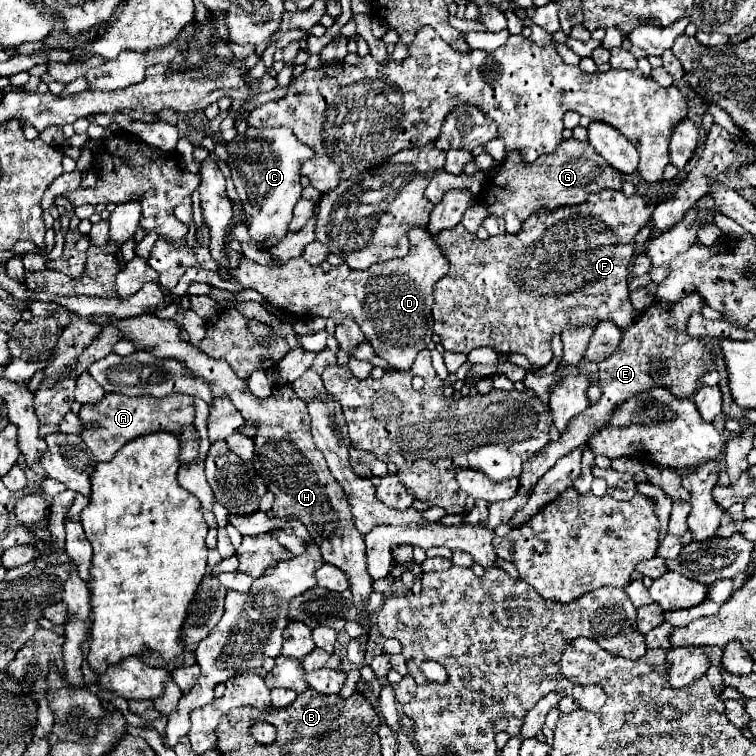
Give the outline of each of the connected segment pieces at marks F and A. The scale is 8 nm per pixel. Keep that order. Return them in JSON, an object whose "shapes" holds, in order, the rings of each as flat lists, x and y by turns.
{"shapes":[[[603,190,599,194,591,194,587,198,587,202,579,204,579,206,569,206,569,208,561,208,561,210,555,210,555,212,545,212,545,210,539,210,537,214,529,216,525,222,523,222,523,228,519,234,503,234,503,236,495,236,495,238,487,238,487,240,479,240,475,234,471,234,469,230,465,230,461,224,457,224,455,228,451,230,443,230,439,232,437,236,437,244,441,248,441,252,447,256,449,260,449,272,447,276,443,276,433,292,435,292,435,304,433,304,433,320,435,320,435,334,441,338,441,344,445,350,449,352,463,352,463,354,469,354,473,348,481,348,481,346,487,346,487,348,493,348,495,352,509,352,509,354,523,354,533,366,547,366,551,360,553,360,553,350,551,350,551,338,553,334,561,334,563,328,567,326,575,326,575,324,595,324,599,320,611,320,615,322,617,328,627,328,633,324,635,320,635,308,629,300,629,290,627,290,627,276,629,276,629,266,631,266,631,260,633,260,633,250,635,250,635,244,633,244,633,238,635,234,639,232,639,228,643,228,649,220,651,220,651,214,655,210,655,206,659,202,663,202,667,198,667,194,659,196,659,198,645,198,645,196,639,196,639,194,633,194,633,196,625,196,623,192,611,192,611,190]],[[109,392,99,404,83,404,79,416,85,422,97,422,101,428,95,432,83,432,83,440,93,452,93,456,99,462,107,462,113,458,113,454,123,448,127,442,151,434,151,432,171,432,179,438,181,450,179,450,179,464,193,464,197,462,199,456,199,438,197,430,193,426,193,398,175,398,175,396,165,396,165,398,131,398,123,394]]]}

